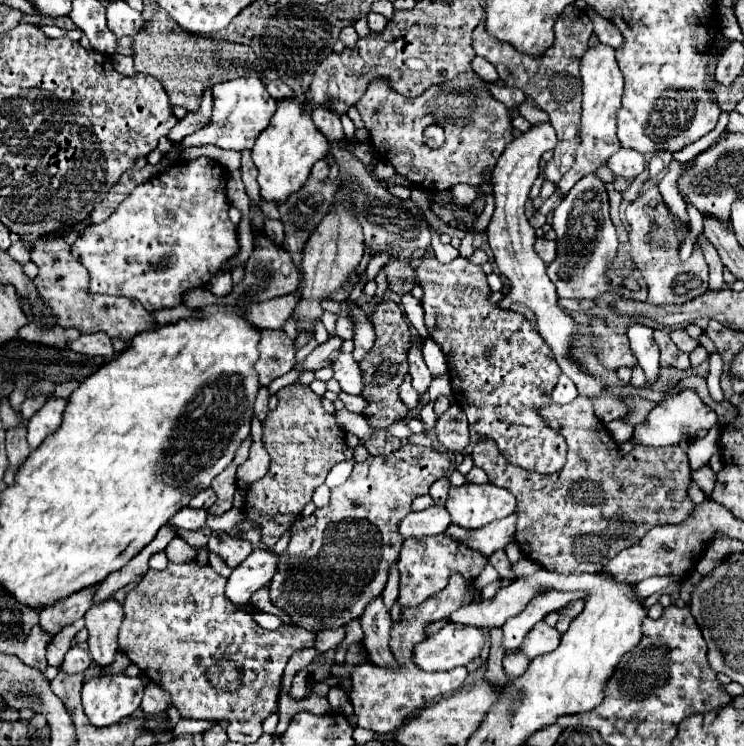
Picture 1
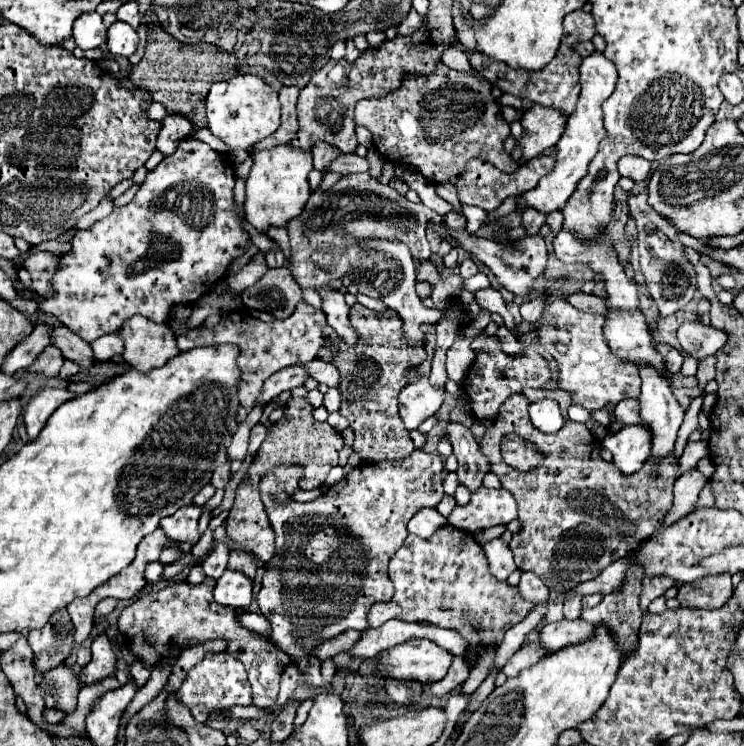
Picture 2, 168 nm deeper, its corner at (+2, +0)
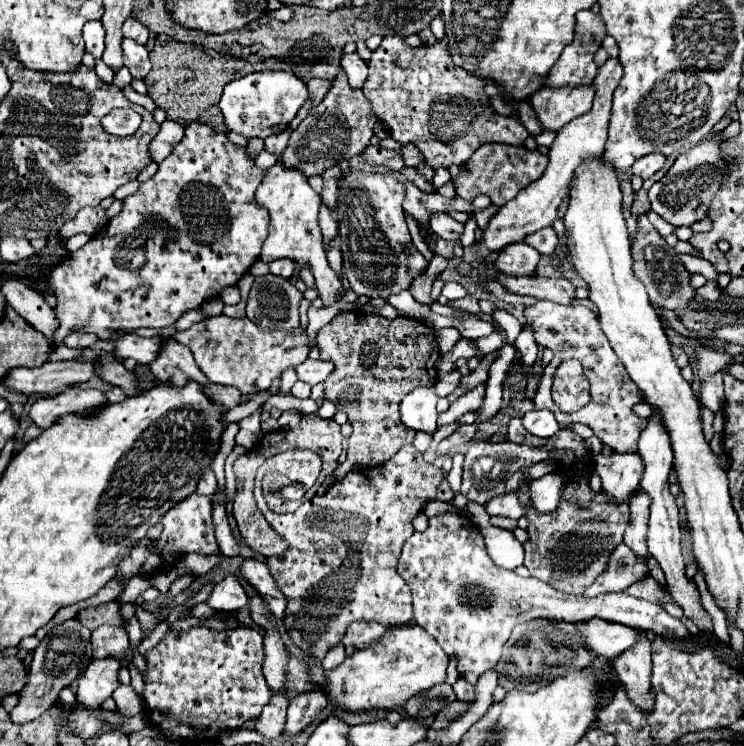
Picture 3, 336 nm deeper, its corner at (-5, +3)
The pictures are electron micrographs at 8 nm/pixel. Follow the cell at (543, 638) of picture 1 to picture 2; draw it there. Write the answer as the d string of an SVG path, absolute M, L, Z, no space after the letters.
M562 620L556 624L544 624L540 630L540 640L552 652L562 650L564 646L572 646L576 642L586 642L594 638L594 624L578 620Z

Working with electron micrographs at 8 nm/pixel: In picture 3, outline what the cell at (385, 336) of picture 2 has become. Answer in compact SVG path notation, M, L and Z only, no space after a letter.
M341 311L339 315L333 317L331 323L319 329L317 347L321 349L323 361L335 363L335 371L325 381L325 397L331 399L339 411L345 411L349 415L349 423L353 425L353 433L347 439L347 458L335 469L333 473L335 479L339 480L344 477L353 470L353 465L357 463L363 467L383 465L401 447L411 445L415 431L411 431L409 427L401 423L399 403L409 391L413 391L415 387L433 383L437 377L437 371L433 369L433 365L439 359L439 347L437 347L433 329L417 319L407 319L407 317L387 319L375 313Z

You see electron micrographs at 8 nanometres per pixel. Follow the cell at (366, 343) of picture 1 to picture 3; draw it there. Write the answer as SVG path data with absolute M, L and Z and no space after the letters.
M277 161L273 167L265 171L263 181L257 187L255 199L261 207L269 211L269 219L271 219L269 237L265 239L261 259L265 263L271 263L281 257L291 257L299 265L311 263L317 289L319 289L319 297L323 299L325 307L339 303L339 291L343 289L343 285L341 285L341 279L331 269L331 265L327 263L327 251L323 247L323 235L321 235L319 221L317 221L321 197L311 189L307 177L295 167L285 167L281 161Z

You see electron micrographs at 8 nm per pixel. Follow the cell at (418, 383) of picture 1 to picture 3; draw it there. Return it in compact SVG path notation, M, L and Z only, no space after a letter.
M343 171L343 177L339 179L339 199L337 199L337 221L339 221L339 237L343 241L343 273L347 281L351 283L351 289L365 297L381 297L387 299L389 295L397 295L401 291L407 291L415 277L419 277L429 261L415 249L411 233L407 229L405 213L401 209L401 203L405 199L405 187L401 181L397 181L391 175L367 175L367 173L355 173L347 175Z

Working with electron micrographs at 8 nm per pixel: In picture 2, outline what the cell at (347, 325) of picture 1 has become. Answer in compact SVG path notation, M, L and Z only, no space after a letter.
M300 302L296 306L296 312L286 318L286 320L274 320L274 322L262 322L258 318L252 318L246 312L228 312L222 314L220 322L216 326L202 326L196 330L190 330L186 334L176 336L178 350L192 350L196 346L218 346L224 342L236 344L240 354L238 354L238 368L240 368L240 386L238 386L238 398L244 408L254 408L254 402L262 390L262 384L268 376L274 372L296 366L296 364L306 364L316 358L316 352L324 346L324 336L322 336L322 326L326 324L326 318L320 308L314 308L306 302Z

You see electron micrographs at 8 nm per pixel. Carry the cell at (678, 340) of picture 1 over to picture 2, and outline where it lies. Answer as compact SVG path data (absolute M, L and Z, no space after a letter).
M688 320L678 328L678 340L690 356L702 360L716 354L716 350L720 350L728 340L728 334L724 334L724 330L702 324L700 320Z

